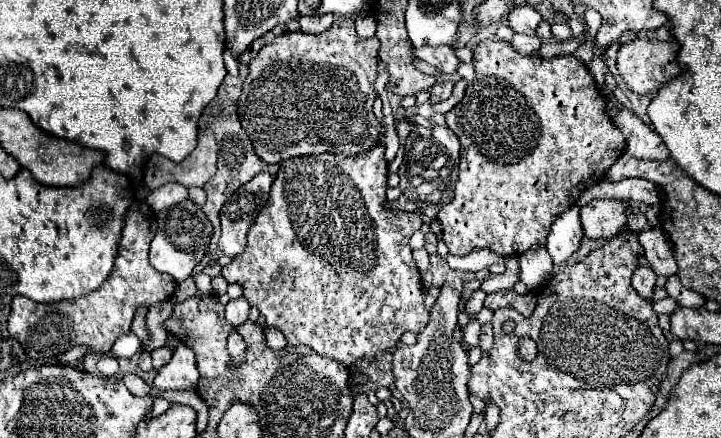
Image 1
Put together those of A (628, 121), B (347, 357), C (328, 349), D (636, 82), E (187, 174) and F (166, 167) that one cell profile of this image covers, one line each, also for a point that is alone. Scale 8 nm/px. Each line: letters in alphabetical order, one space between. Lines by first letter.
A
B C
D
E F

